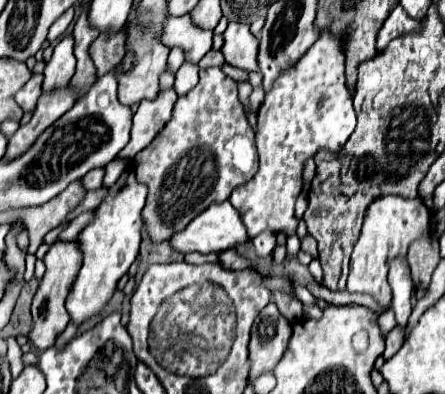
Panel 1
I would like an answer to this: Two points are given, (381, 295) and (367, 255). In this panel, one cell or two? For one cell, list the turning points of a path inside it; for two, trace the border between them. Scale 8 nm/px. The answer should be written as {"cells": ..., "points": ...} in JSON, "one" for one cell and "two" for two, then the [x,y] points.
{"cells":"one","points":[[370,286],[369,266]]}

